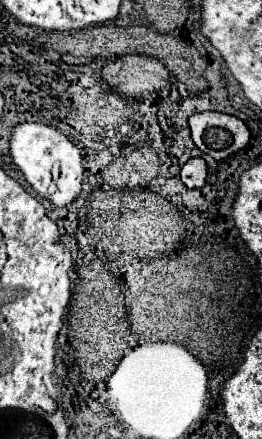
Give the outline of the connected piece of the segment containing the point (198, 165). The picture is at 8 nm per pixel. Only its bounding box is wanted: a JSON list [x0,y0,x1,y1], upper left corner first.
[181,157,207,189]

